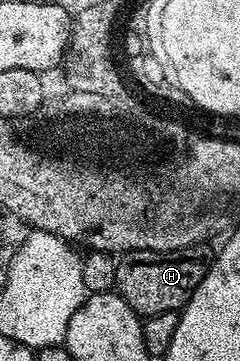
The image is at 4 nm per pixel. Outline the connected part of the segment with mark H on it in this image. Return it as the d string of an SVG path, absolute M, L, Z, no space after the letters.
M190 249L173 252L134 251L117 263L115 290L142 317L168 311L180 312L195 293L199 281L207 270L206 260L201 260L200 250Z

